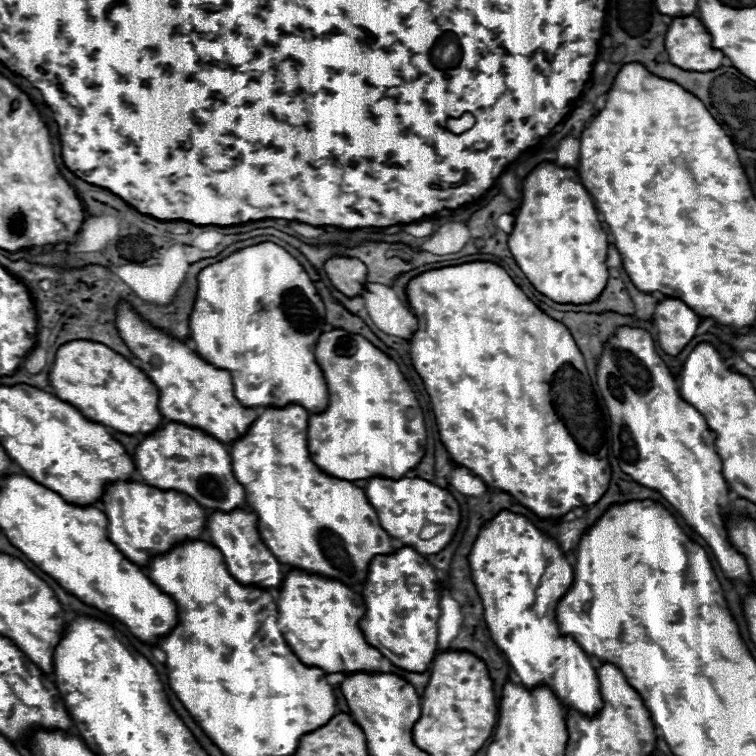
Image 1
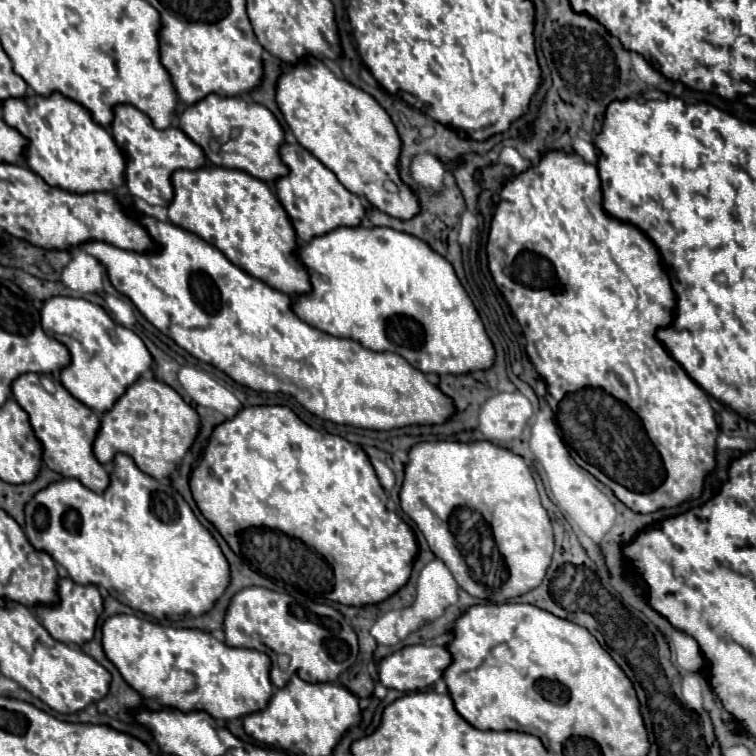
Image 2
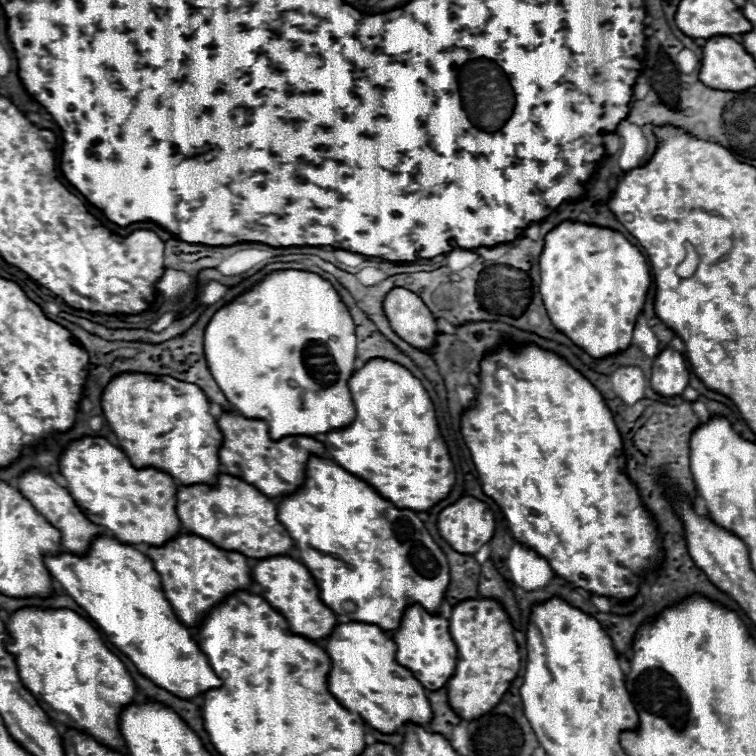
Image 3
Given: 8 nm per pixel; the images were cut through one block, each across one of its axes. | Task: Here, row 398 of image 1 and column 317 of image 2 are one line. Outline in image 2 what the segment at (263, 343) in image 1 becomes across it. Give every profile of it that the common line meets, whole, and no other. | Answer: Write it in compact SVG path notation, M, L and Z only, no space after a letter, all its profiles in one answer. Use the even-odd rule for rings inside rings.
M336 228L300 246L298 258L310 272L312 290L294 298L294 312L310 326L338 338L358 340L374 352L394 352L424 374L466 374L494 366L496 352L486 328L452 264L416 236L392 228Z

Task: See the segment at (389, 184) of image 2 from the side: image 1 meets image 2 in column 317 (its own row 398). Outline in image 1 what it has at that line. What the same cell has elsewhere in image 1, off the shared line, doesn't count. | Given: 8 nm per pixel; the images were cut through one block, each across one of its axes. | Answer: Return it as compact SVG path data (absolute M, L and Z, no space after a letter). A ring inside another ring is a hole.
M70 340L56 352L48 372L54 396L76 406L88 420L124 434L148 434L162 424L158 412L158 390L148 376L124 356L92 340Z

